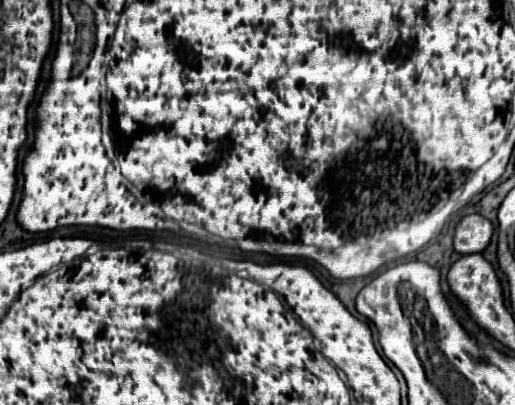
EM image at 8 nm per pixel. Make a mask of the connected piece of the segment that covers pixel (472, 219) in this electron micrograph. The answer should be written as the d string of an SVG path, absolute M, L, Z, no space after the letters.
M471 214L465 216L455 230L455 250L459 254L481 254L493 238L493 224L491 220L483 218L481 214Z

